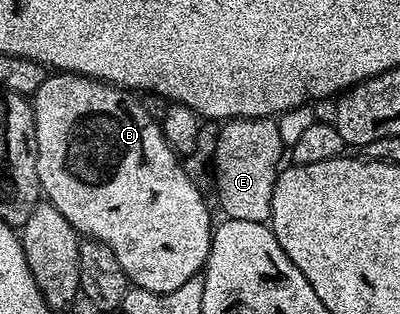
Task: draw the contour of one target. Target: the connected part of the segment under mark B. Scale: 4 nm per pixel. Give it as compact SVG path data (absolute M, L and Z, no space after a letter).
M57 71L46 76L45 82L31 97L37 140L37 170L42 194L58 209L63 219L67 219L67 223L73 225L78 234L95 241L102 241L107 247L111 247L111 251L115 251L115 259L119 259L119 267L136 288L166 293L175 291L175 287L183 287L187 279L198 276L204 270L205 260L209 258L209 244L213 238L214 226L209 225L209 209L205 206L206 194L199 192L193 180L189 178L182 158L169 145L158 118L153 118L141 106L141 101L137 97L140 96L119 85L110 85L108 81L96 81L93 77L80 77L77 73Z

